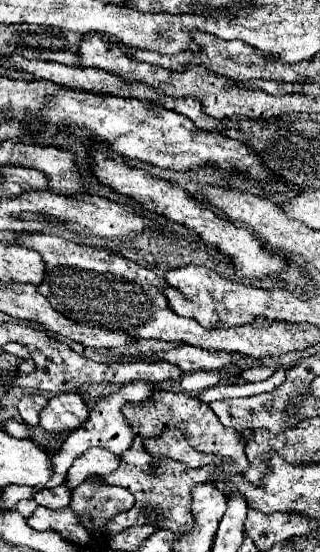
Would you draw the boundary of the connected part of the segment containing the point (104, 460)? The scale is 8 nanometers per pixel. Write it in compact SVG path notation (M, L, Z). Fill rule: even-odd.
M89 449L87 453L83 453L81 457L77 457L77 463L69 467L67 473L67 483L69 487L77 487L81 481L85 481L89 475L93 473L111 473L117 469L117 455L111 455L105 449Z

